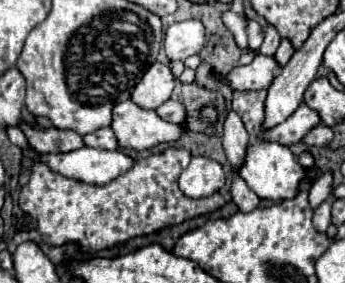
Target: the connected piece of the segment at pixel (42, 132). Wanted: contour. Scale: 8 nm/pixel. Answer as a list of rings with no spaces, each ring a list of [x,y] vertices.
[[[21,122],[19,128],[27,136],[29,146],[41,154],[57,154],[57,152],[71,152],[83,148],[83,138],[73,130],[33,128],[27,122]]]

